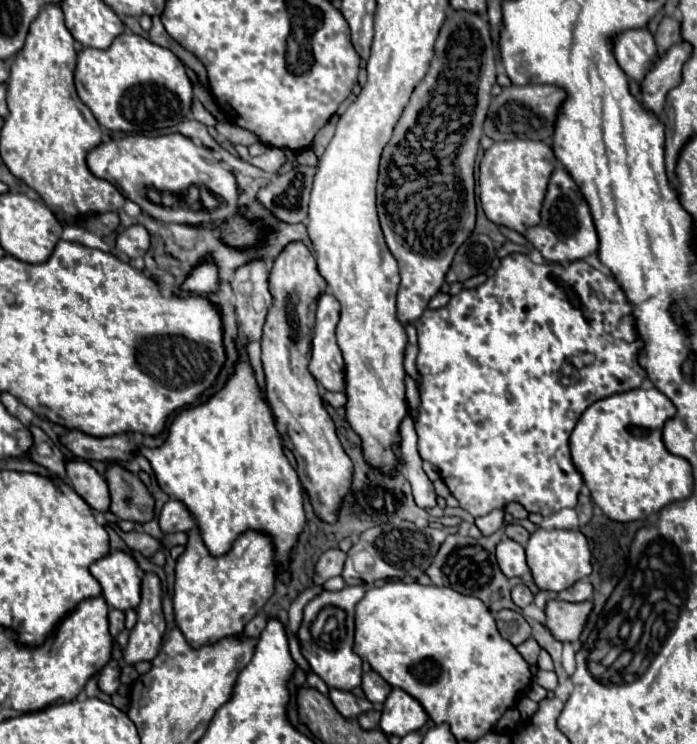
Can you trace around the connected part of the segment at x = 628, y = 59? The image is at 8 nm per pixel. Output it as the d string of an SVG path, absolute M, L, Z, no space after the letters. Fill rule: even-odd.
M647 28L619 32L613 38L613 54L621 70L635 80L643 80L645 72L657 60L655 42Z

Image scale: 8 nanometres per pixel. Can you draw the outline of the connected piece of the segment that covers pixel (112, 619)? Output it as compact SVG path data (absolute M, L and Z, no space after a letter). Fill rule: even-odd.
M113 608L109 612L109 630L111 630L111 636L115 638L123 628L125 628L125 612Z

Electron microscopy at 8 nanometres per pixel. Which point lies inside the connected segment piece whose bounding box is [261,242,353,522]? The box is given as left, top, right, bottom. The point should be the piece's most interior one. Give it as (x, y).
(325, 470)

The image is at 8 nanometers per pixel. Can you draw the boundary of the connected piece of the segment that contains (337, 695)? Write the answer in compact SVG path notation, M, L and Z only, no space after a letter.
M337 688L329 690L329 698L335 704L335 708L347 718L357 718L361 712L367 712L373 708L373 704L367 702L365 698L357 698L353 692L337 690Z

